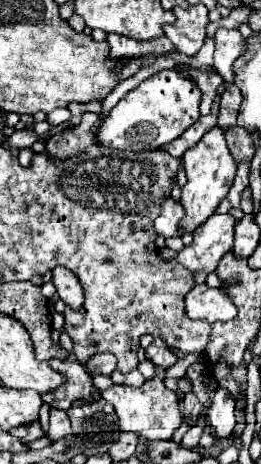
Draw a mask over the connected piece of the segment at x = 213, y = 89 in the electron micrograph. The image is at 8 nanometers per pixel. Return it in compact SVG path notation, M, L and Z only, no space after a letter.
M189 67L189 74L202 92L200 113L201 115L208 115L211 113L213 99L217 95L217 88L224 82L223 78L214 71L201 71L191 67Z

